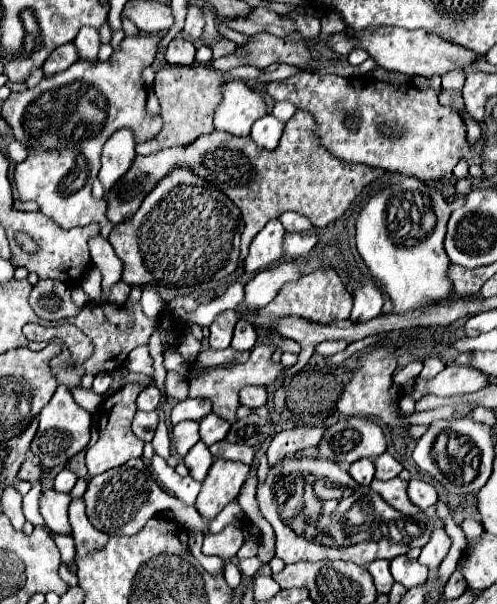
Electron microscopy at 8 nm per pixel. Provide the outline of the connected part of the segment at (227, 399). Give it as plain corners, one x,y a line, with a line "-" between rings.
258,344
258,346
252,348
252,352
256,352
256,354
250,354
248,362
244,362
244,364
236,364
232,368
214,368
214,370
208,370
198,380
192,380
190,382
190,396
212,400
214,414
218,414
224,420
236,422
234,414
236,414
236,408
238,408
238,392
240,392
240,388
248,386
248,384
272,384
276,378
280,378
280,374
284,374
284,366
280,362
278,364
272,362
274,346

